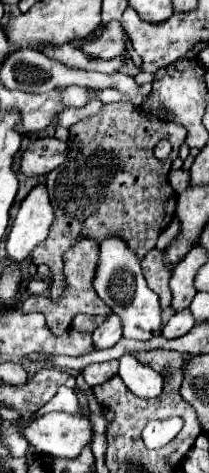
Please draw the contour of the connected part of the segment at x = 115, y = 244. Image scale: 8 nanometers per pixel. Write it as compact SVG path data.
M112 237L112 239L102 241L94 289L96 289L98 297L108 307L112 307L112 311L116 315L120 315L126 339L148 341L152 337L162 335L162 307L160 307L158 295L152 289L148 289L148 285L144 281L141 264L138 263L136 255L126 249L122 239Z

